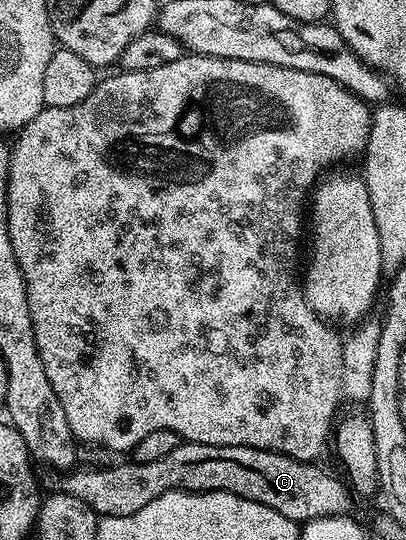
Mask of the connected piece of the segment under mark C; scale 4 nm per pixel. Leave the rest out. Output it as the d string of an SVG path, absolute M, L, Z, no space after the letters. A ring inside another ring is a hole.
M207 440L201 442L178 441L177 446L167 456L154 460L151 464L139 464L132 460L122 461L113 467L101 469L74 468L64 475L59 486L60 493L76 496L92 508L98 516L131 516L139 512L139 508L147 508L151 500L163 496L172 490L218 490L234 494L247 500L255 500L259 504L267 504L267 508L275 508L279 516L287 516L287 520L304 524L326 516L345 516L350 513L354 495L350 487L340 477L332 478L325 470L320 470L317 462L295 460L291 456L283 456L279 452L247 448L246 446L216 446Z

